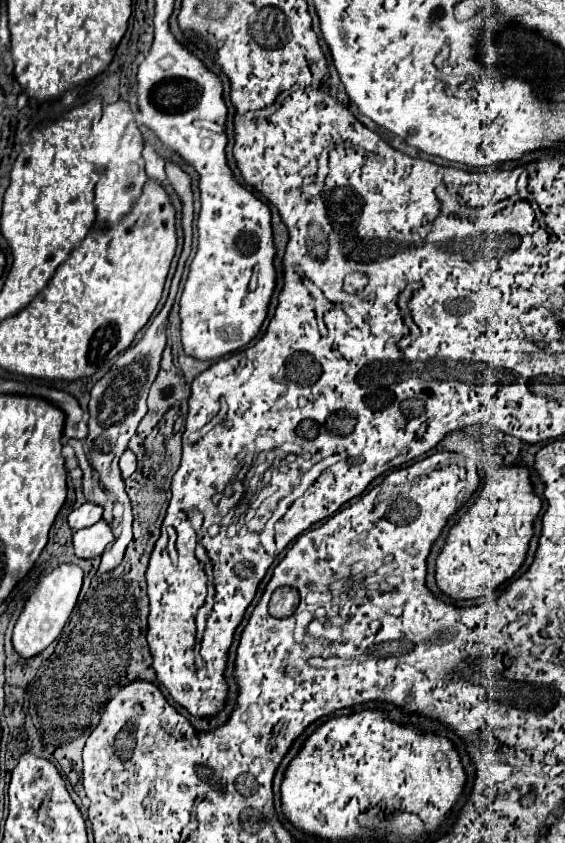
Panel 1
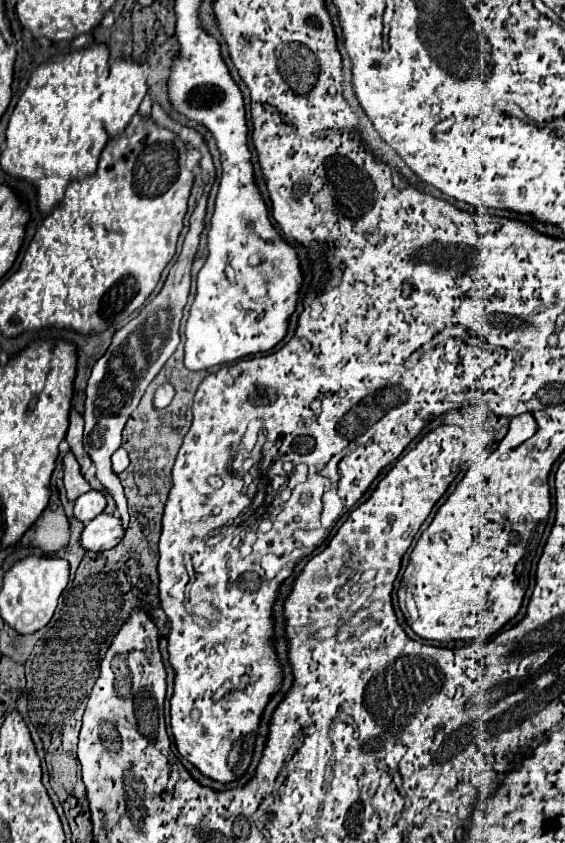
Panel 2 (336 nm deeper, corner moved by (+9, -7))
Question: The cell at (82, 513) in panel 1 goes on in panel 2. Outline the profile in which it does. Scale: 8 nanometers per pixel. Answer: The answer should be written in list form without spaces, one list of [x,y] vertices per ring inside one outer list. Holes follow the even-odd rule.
[[[89,490],[87,494],[83,494],[75,500],[75,518],[81,520],[83,524],[87,524],[95,516],[99,516],[105,510],[105,506],[107,506],[107,500],[105,500],[103,492]]]

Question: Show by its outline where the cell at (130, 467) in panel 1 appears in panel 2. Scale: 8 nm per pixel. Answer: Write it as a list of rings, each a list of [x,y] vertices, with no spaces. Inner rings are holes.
[[[119,448],[119,450],[113,454],[113,470],[115,470],[115,474],[121,474],[127,466],[129,466],[127,450],[125,450],[125,448]]]

